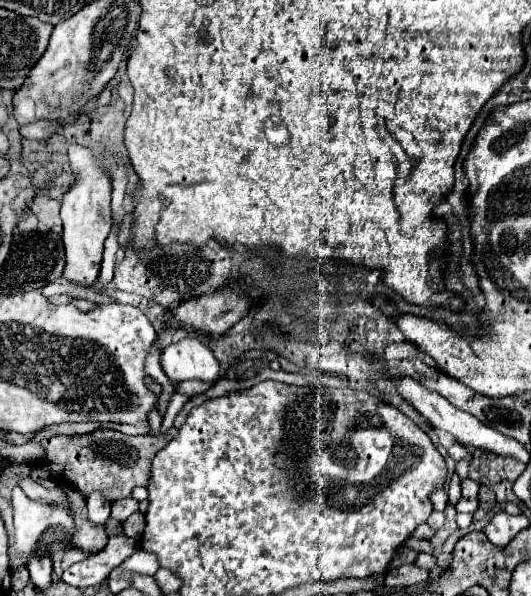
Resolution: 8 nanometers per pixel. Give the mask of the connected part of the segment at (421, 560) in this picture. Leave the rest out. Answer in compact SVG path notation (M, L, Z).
M418 554L418 558L414 560L414 564L416 564L416 566L420 566L420 568L424 568L424 570L440 568L442 572L446 572L446 570L450 568L450 564L448 564L448 562L442 562L442 560L438 560L436 556L432 556L432 554Z

